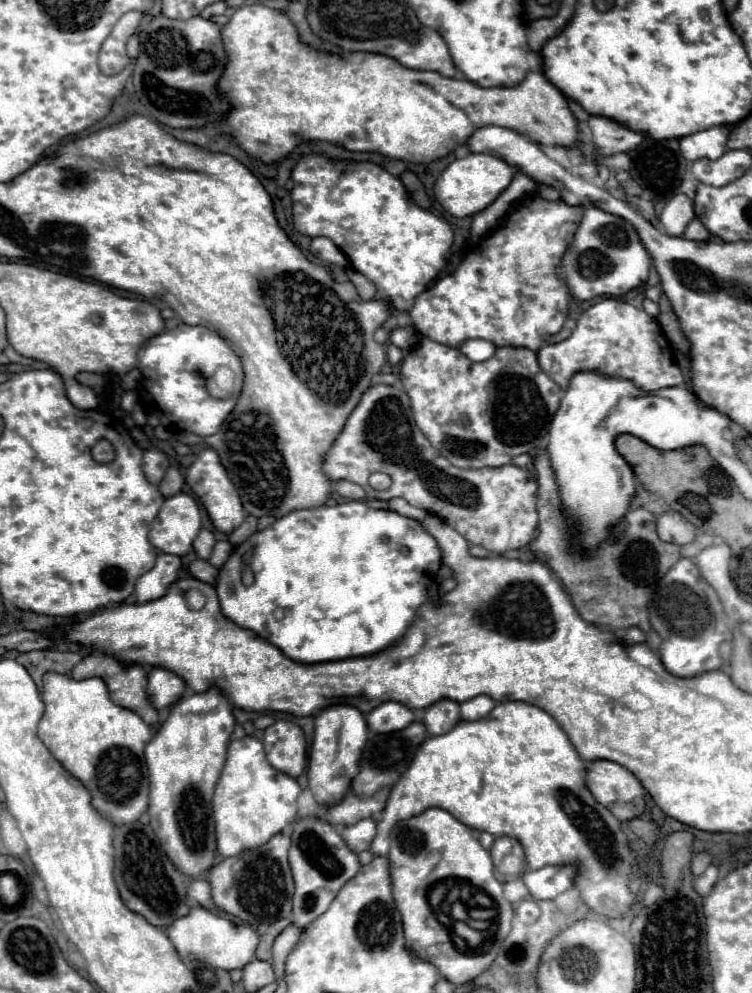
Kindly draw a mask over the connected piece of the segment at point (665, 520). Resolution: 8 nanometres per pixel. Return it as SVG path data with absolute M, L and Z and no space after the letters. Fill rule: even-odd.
M666 511L656 521L656 531L662 541L670 541L676 545L686 545L694 539L692 525L682 519L682 515L674 511Z

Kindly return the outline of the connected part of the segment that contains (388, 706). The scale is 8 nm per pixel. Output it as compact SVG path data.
M386 701L370 711L370 715L366 715L366 721L374 733L392 733L408 727L414 721L414 713L410 707L398 701Z

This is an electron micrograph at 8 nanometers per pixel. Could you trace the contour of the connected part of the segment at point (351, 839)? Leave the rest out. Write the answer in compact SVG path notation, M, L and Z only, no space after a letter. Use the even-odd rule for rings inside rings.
M362 819L354 825L348 825L342 831L342 839L346 839L346 845L354 851L354 853L362 853L370 847L372 839L376 835L376 823L374 819Z

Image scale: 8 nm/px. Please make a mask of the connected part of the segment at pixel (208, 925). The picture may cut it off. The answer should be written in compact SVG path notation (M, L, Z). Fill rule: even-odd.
M200 905L190 909L190 915L176 919L166 927L168 939L174 943L174 949L180 959L196 961L208 969L242 969L254 959L254 949L258 945L258 933L250 925L234 925L230 919L220 917Z

